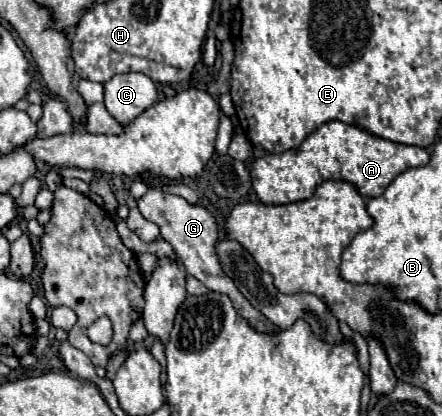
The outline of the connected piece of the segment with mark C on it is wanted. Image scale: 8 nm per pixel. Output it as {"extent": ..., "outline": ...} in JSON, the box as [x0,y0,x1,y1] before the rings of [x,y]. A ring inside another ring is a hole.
{"extent":[104,73,156,127],"outline":[[[144,73],[114,75],[110,81],[104,83],[106,109],[124,127],[130,125],[142,111],[152,107],[156,99],[156,83]]]}

